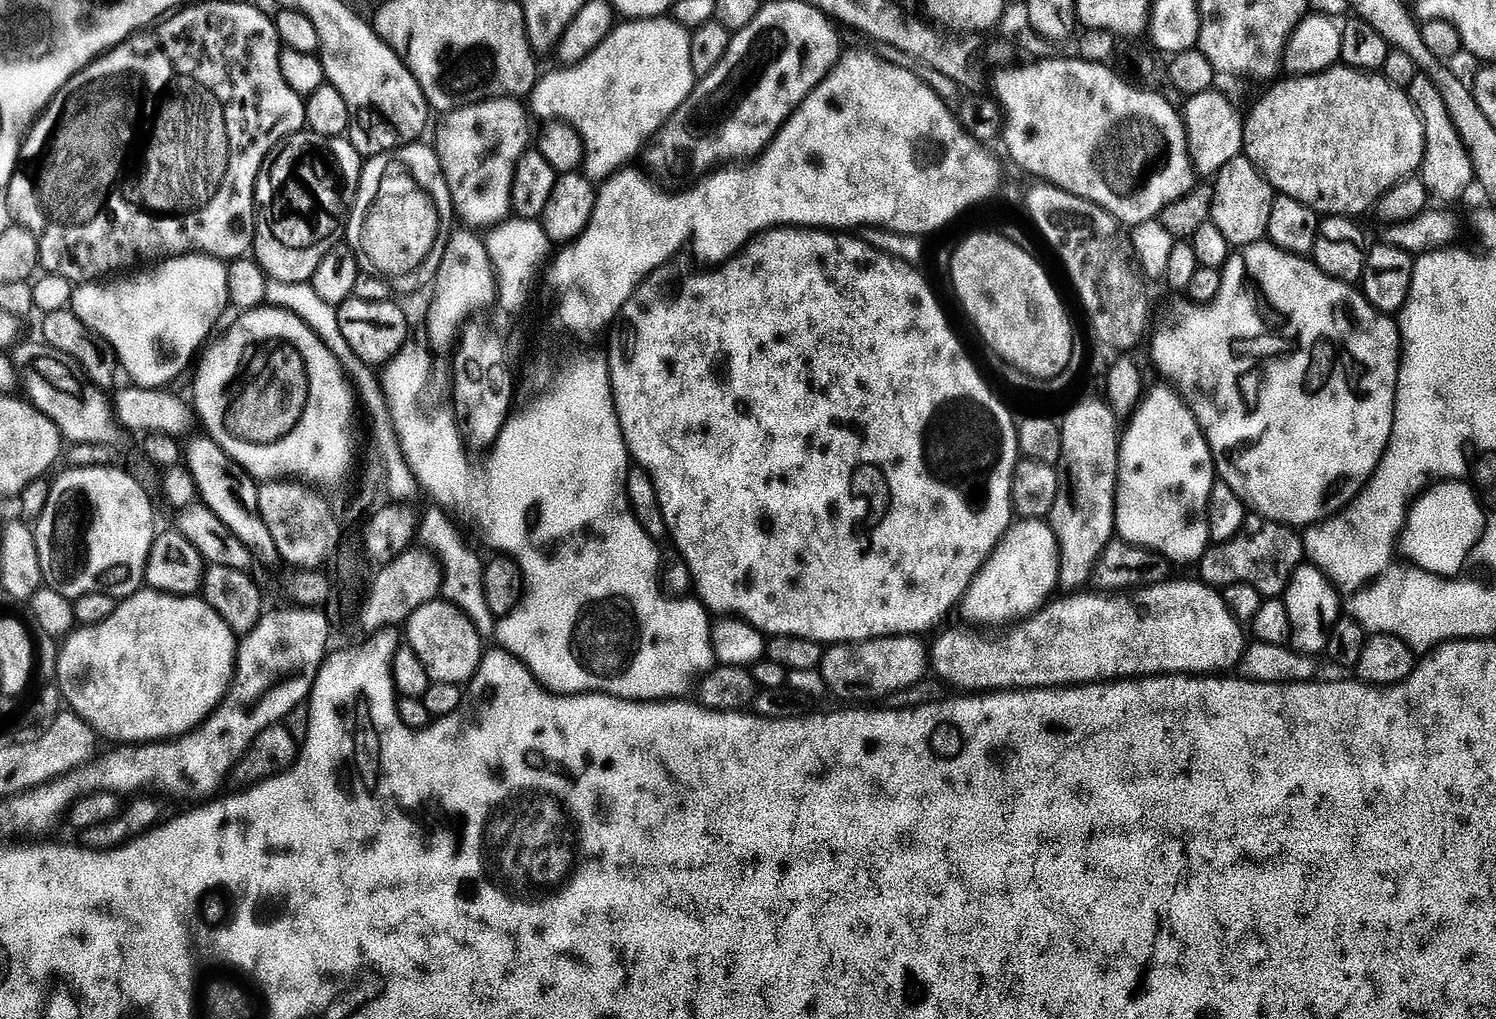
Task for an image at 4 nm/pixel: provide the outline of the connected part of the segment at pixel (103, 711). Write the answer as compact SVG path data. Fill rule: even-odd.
M141 590L121 599L114 614L98 626L77 627L60 648L58 683L67 707L82 717L97 737L120 746L168 742L204 723L216 711L214 702L232 685L238 637L210 605L196 596L167 596Z

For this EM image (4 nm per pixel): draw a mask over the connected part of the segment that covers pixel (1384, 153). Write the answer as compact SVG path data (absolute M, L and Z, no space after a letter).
M1337 66L1328 68L1313 76L1297 76L1295 78L1284 78L1281 84L1273 83L1268 93L1252 108L1252 113L1247 113L1244 121L1244 150L1243 155L1248 161L1263 174L1273 189L1281 196L1289 196L1314 210L1321 217L1325 216L1347 216L1349 218L1360 218L1363 212L1371 213L1375 209L1377 200L1385 196L1396 184L1415 177L1419 173L1421 164L1424 163L1424 123L1421 122L1412 100L1407 91L1396 88L1389 80L1380 74L1369 74L1360 72L1356 68Z

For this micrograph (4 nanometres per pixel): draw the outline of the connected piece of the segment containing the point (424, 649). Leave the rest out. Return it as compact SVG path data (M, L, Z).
M445 599L431 600L426 606L418 606L414 614L407 620L407 647L422 658L422 666L426 666L426 674L438 683L452 683L464 686L471 681L478 670L482 655L482 639L470 617Z

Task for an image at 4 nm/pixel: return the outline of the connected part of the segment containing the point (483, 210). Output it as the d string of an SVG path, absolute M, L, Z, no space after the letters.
M489 98L487 100L481 100L478 104L465 103L464 108L461 106L453 107L451 110L443 113L444 121L436 128L436 144L434 143L434 151L436 153L437 162L440 164L440 170L445 178L445 184L450 192L450 198L452 199L452 207L455 215L468 228L484 228L483 230L491 230L499 227L513 215L512 210L512 183L514 182L514 170L518 166L518 158L522 158L522 154L529 151L530 148L530 136L528 140L528 116L530 112L527 107L524 108L519 99L516 98Z

